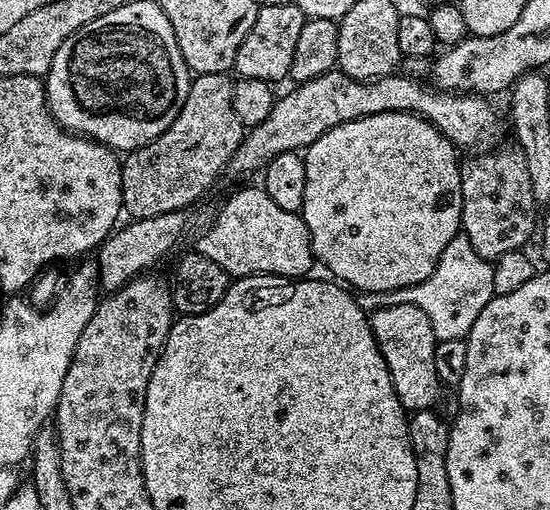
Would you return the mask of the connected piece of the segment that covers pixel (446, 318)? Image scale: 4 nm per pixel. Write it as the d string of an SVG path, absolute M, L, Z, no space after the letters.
M460 231L447 247L444 247L444 252L440 255L440 259L428 279L410 287L397 288L396 291L361 292L357 296L358 305L370 313L384 306L410 302L420 307L424 311L424 315L428 316L434 337L439 341L464 339L470 333L472 324L480 315L480 311L494 297L493 274L493 264L476 254L471 240Z

